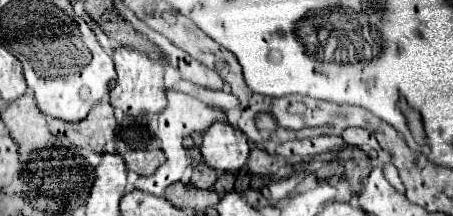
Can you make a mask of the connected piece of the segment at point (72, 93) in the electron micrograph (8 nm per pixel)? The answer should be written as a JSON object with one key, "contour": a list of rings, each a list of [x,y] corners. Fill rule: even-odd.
{"contour":[[[81,25],[77,31],[79,31],[77,35],[81,35],[81,43],[85,43],[85,47],[89,47],[89,63],[85,63],[85,67],[81,67],[81,71],[75,71],[77,75],[57,75],[57,79],[45,79],[45,75],[33,75],[33,71],[29,71],[29,79],[27,79],[27,85],[33,87],[33,95],[35,95],[39,109],[45,115],[63,119],[63,121],[85,119],[87,113],[93,109],[93,105],[97,105],[103,99],[103,95],[109,93],[109,87],[115,81],[113,59],[103,51],[103,47],[99,45],[91,27]]]}

